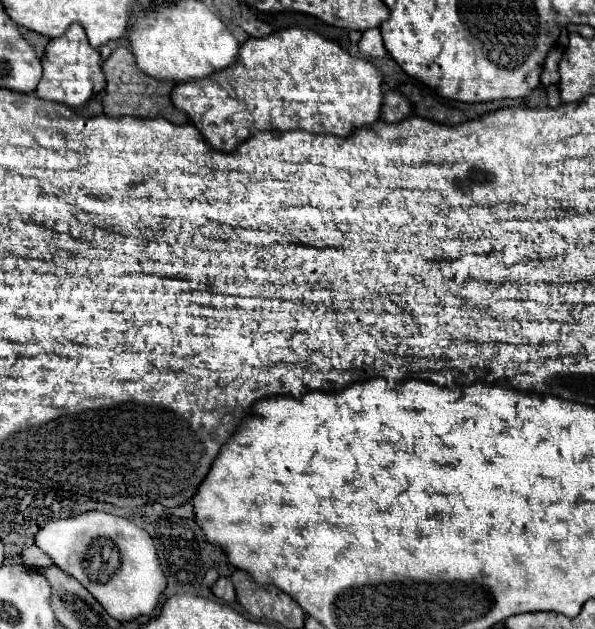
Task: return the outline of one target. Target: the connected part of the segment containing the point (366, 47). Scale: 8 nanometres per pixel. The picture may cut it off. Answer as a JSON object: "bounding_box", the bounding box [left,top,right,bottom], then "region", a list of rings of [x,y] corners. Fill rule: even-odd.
{"bounding_box":[359,29,387,59],"region":[[[369,29],[363,33],[361,41],[359,41],[359,51],[371,59],[381,59],[387,55],[387,49],[383,45],[383,39],[381,39],[381,33],[379,29]]]}

